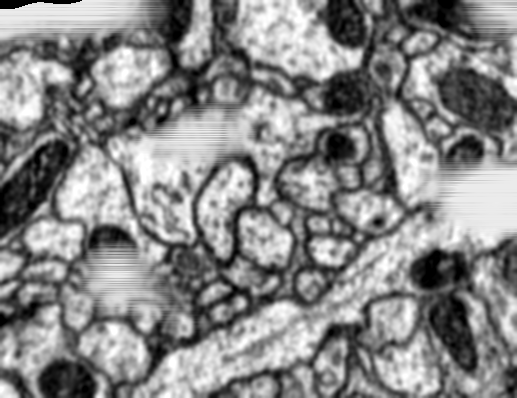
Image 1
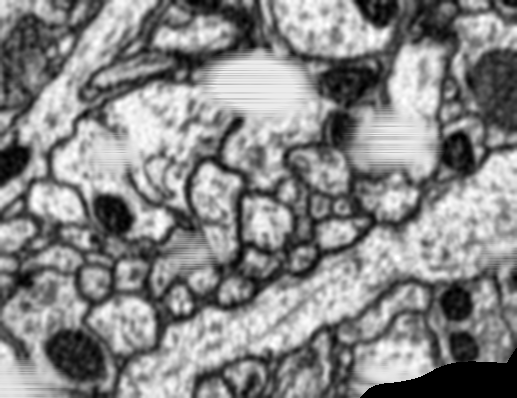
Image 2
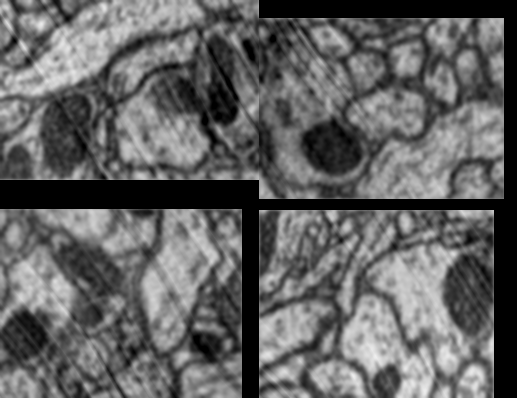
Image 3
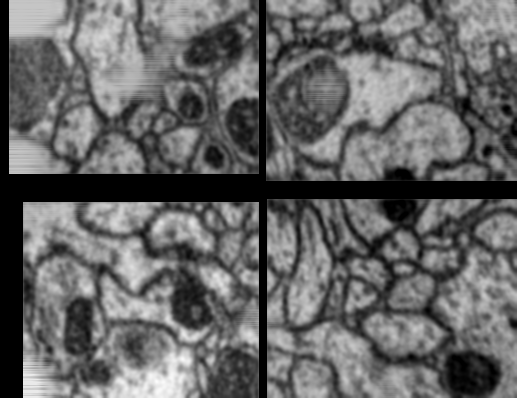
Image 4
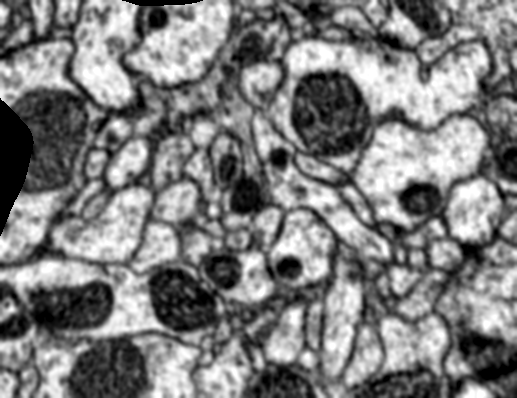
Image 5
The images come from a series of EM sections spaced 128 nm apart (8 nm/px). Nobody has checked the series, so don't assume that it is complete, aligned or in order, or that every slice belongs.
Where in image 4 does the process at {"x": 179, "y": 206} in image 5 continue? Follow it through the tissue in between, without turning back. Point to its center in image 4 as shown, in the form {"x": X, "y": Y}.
{"x": 176, "y": 147}

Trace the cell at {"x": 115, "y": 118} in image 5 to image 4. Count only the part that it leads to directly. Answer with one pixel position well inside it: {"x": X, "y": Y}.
{"x": 79, "y": 81}

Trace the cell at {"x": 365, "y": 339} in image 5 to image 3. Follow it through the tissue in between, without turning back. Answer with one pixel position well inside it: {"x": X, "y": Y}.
{"x": 470, "y": 189}

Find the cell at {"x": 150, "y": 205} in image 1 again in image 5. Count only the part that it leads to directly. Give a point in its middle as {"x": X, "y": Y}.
{"x": 331, "y": 97}

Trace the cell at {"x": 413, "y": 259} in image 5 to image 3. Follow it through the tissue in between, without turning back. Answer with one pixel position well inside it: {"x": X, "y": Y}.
{"x": 377, "y": 43}

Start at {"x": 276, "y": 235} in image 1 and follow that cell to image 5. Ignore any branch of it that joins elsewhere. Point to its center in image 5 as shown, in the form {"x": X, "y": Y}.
{"x": 302, "y": 256}

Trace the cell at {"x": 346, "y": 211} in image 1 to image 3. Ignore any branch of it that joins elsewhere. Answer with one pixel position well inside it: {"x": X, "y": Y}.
{"x": 145, "y": 378}

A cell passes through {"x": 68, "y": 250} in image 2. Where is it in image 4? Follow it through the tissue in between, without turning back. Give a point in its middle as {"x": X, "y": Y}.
{"x": 437, "y": 262}

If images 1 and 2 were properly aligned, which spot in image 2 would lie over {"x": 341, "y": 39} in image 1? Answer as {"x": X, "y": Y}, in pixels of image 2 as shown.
{"x": 364, "y": 17}

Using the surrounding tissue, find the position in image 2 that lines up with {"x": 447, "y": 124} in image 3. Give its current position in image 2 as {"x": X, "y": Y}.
{"x": 184, "y": 334}

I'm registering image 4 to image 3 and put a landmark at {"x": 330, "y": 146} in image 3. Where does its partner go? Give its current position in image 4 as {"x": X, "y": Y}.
{"x": 478, "y": 364}

